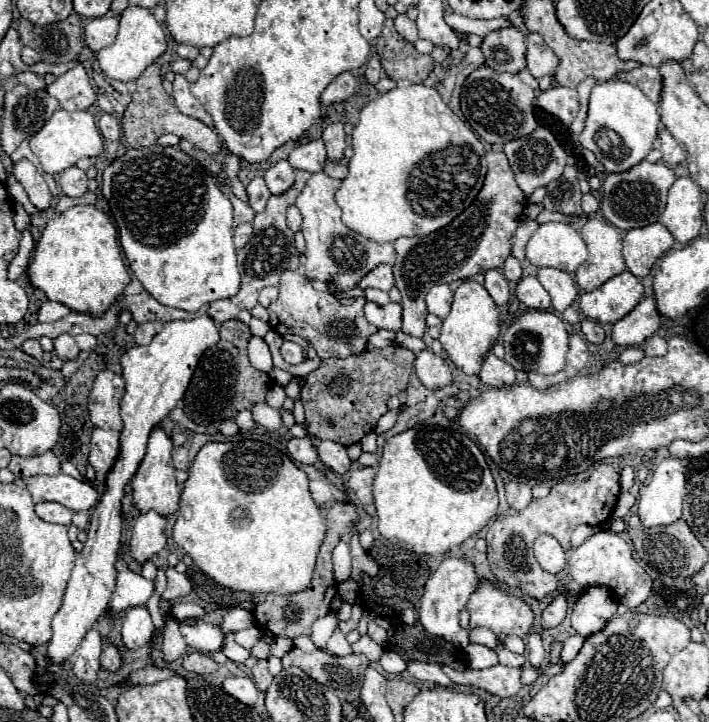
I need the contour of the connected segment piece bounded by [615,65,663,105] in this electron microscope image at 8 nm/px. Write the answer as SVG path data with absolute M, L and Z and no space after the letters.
M639 65L639 67L635 67L635 71L619 71L619 75L615 75L615 77L623 79L627 83L635 83L655 105L659 105L661 89L663 89L663 77L661 77L659 69Z

